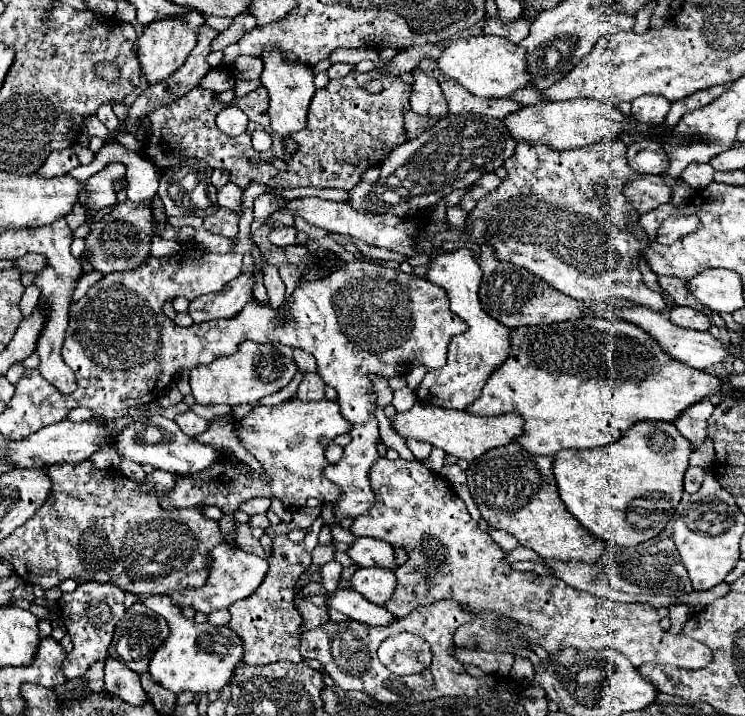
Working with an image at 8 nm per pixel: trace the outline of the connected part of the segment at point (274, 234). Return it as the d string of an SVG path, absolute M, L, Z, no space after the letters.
M276 227L270 231L268 241L276 247L288 247L296 243L296 231L292 227Z

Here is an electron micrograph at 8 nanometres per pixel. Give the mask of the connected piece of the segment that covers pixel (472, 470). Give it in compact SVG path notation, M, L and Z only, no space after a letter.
M518 443L490 449L482 457L474 459L466 469L470 495L478 505L482 519L490 527L504 529L516 537L520 545L536 551L542 559L576 559L594 563L604 553L606 541L594 537L568 513L558 495L552 463L552 457L532 455Z

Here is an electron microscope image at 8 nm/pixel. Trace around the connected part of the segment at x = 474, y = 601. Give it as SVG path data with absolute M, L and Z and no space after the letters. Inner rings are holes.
M382 457L370 469L370 485L376 497L374 505L370 507L368 513L352 521L350 531L354 535L368 535L368 537L382 539L390 545L404 545L404 549L410 553L410 559L402 565L402 569L396 571L396 577L398 577L396 593L384 605L396 617L406 617L412 609L434 601L454 600L470 613L480 613L480 619L465 623L456 630L454 643L459 647L482 649L482 651L512 651L512 647L518 645L516 635L522 633L524 637L524 633L528 633L528 641L542 645L546 651L558 651L560 647L574 647L574 649L616 647L636 667L640 667L646 661L656 661L656 663L670 663L686 669L700 669L712 661L712 653L706 645L692 641L692 637L686 637L684 633L674 635L670 631L664 631L660 627L658 611L650 605L628 605L628 603L616 603L610 599L598 599L590 593L570 589L554 575L538 575L536 571L528 571L528 573L514 571L510 565L504 563L506 551L502 551L498 543L494 543L492 537L484 533L476 521L472 521L466 509L466 503L452 491L448 481L432 473L420 461L416 459L390 461ZM504 617L516 621L518 629L512 629L508 633L498 633L496 621Z

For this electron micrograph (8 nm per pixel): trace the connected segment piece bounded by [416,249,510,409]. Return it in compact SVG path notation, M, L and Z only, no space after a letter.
M458 249L454 253L440 253L438 257L430 259L428 267L430 271L426 279L440 285L446 291L450 299L450 309L460 319L466 321L468 329L452 337L448 345L446 365L442 369L428 371L424 381L418 385L416 393L418 399L428 405L438 405L446 409L466 409L470 403L474 403L480 397L480 391L488 381L490 373L494 373L494 369L498 369L506 361L506 355L510 355L510 329L498 323L496 319L492 319L482 309L478 299L482 269L468 249Z

